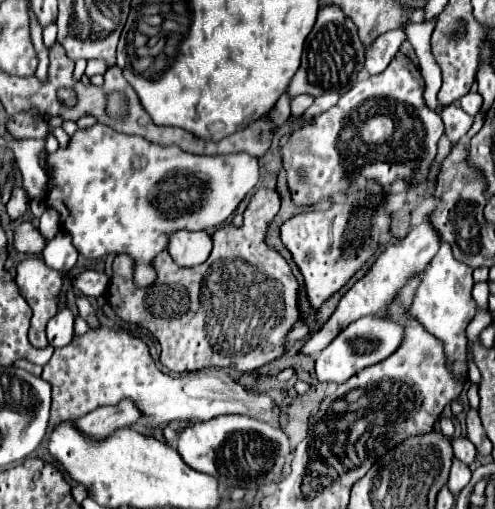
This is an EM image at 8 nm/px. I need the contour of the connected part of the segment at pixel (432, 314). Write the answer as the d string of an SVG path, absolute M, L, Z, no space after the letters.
M442 243L434 259L428 263L428 267L422 273L420 285L414 291L414 299L408 307L408 315L414 317L430 335L438 337L444 343L444 353L446 353L446 365L456 381L466 383L468 381L468 363L466 363L466 327L478 313L478 305L472 299L472 267L456 261L452 257L450 245Z

